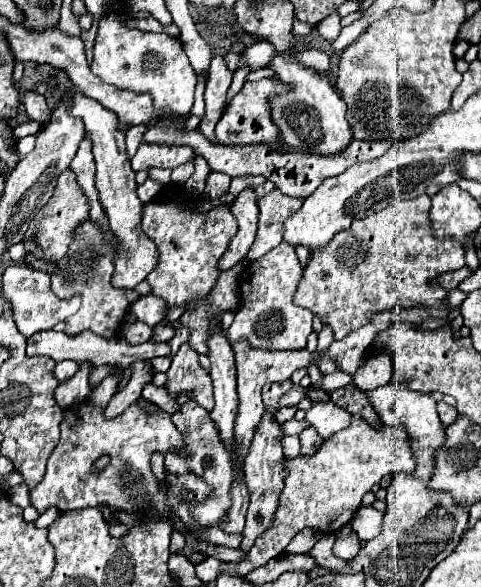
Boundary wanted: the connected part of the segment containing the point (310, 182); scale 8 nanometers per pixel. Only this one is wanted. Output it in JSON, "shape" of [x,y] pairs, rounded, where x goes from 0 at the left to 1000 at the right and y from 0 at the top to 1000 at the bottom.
{"shape":[[[310,216],[297,240],[326,244],[326,247],[393,247],[405,264],[418,264],[443,291],[459,291],[476,302],[501,302],[501,298],[547,298],[551,305],[568,308],[572,319],[605,336],[642,336],[667,308],[680,302],[709,298],[717,288],[746,274],[771,274],[792,267],[800,254],[817,247],[817,240],[730,240],[726,254],[717,261],[705,261],[696,267],[667,267],[659,261],[580,261],[568,257],[559,247],[451,247],[439,244],[430,233],[414,227],[414,220],[372,220],[372,216]]]}

